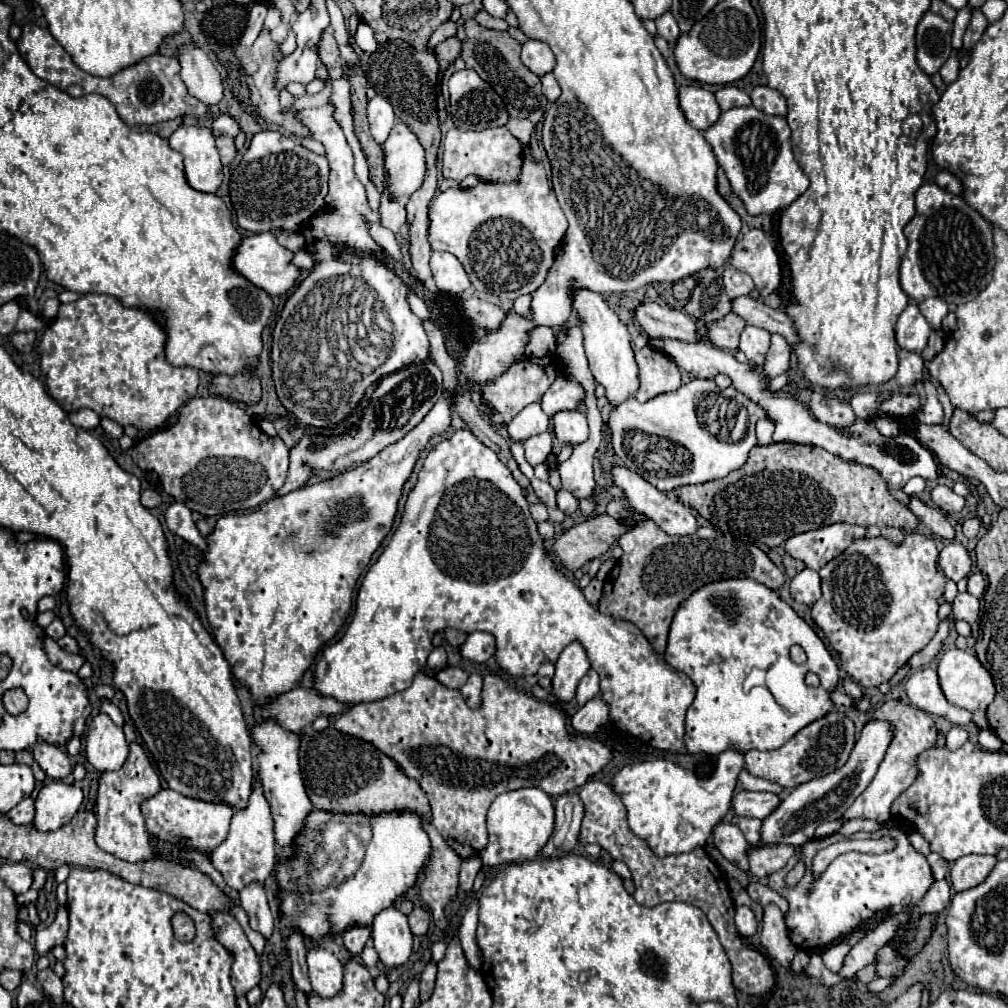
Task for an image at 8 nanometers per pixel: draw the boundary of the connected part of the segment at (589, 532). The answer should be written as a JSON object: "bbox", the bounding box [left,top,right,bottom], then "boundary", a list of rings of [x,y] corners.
{"bbox":[555,511,647,571],"boundary":[[[631,511],[629,525],[617,521],[617,519],[611,517],[609,513],[601,513],[601,515],[595,515],[595,517],[589,517],[587,521],[579,523],[579,525],[573,525],[571,529],[567,529],[567,531],[555,541],[555,553],[557,553],[557,557],[559,557],[559,563],[565,565],[565,567],[571,569],[571,571],[577,571],[577,569],[581,569],[585,563],[589,563],[591,559],[605,555],[605,553],[611,549],[611,545],[617,543],[617,539],[619,539],[623,533],[627,533],[629,529],[637,527],[637,525],[643,523],[643,521],[647,521],[647,517],[641,515],[641,513],[637,513],[637,511]]]}

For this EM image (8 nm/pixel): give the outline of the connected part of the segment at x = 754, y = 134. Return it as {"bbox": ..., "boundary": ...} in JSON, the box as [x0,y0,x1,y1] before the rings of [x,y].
{"bbox":[703,105,809,215],"boundary":[[[753,105],[733,107],[723,111],[719,119],[703,131],[703,137],[713,147],[733,191],[741,197],[751,215],[775,213],[777,209],[791,205],[809,187],[807,175],[793,157],[791,129],[785,117],[767,115]]]}

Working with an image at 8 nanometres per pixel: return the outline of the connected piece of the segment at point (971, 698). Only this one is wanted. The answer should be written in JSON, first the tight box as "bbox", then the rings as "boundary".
{"bbox":[937,649,995,711],"boundary":[[[949,649],[941,655],[939,665],[937,665],[941,689],[951,705],[957,705],[967,711],[977,711],[977,709],[987,709],[991,701],[995,699],[995,681],[991,673],[981,665],[977,655],[973,651],[963,651],[963,649]]]}

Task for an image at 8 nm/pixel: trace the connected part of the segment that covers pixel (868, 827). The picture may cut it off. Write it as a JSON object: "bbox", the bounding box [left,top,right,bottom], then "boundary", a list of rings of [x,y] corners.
{"bbox":[839,819,879,837],"boundary":[[[849,819],[849,821],[843,823],[839,833],[851,837],[857,831],[875,831],[875,829],[879,829],[879,823],[875,823],[875,821],[869,821],[869,819]]]}

